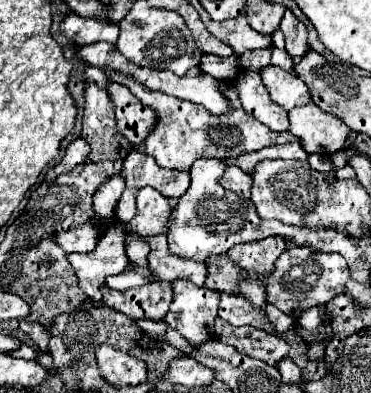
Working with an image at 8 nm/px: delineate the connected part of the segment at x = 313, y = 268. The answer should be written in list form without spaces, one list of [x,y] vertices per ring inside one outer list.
[[[289,247],[285,249],[277,263],[273,275],[269,275],[269,287],[267,287],[267,303],[275,305],[283,313],[297,317],[301,311],[315,307],[315,305],[327,305],[333,297],[347,293],[347,281],[349,271],[347,263],[337,253],[323,253],[309,247]]]

